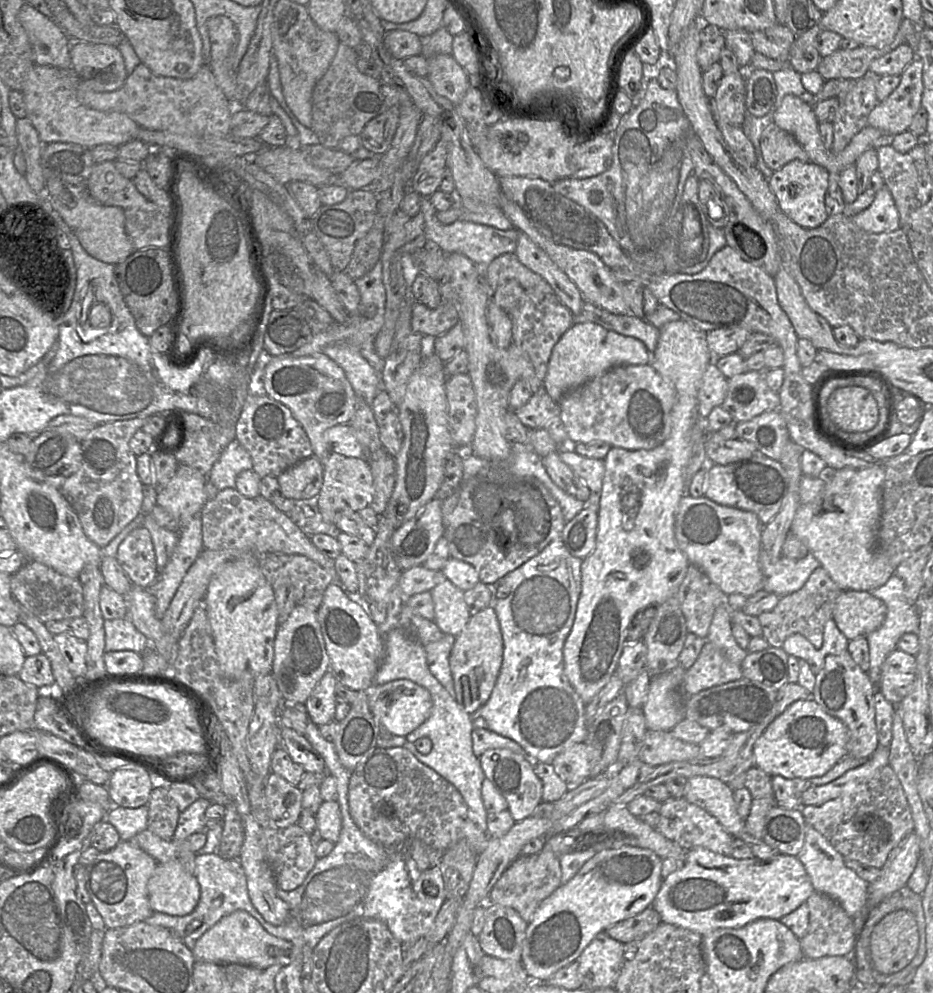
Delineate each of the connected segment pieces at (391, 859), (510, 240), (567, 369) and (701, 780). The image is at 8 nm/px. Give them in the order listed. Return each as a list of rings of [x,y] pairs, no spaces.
[[[311,721],[308,722],[307,727],[305,728],[304,736],[305,736],[305,738],[311,743],[311,745],[316,749],[316,751],[321,755],[321,757],[323,758],[323,760],[324,760],[324,762],[325,762],[325,770],[329,773],[329,775],[334,776],[334,778],[336,779],[337,794],[338,794],[336,801],[338,802],[339,807],[340,807],[341,819],[342,819],[342,828],[341,828],[341,832],[340,832],[340,835],[339,835],[339,839],[338,839],[338,841],[335,843],[333,850],[332,850],[327,856],[325,856],[325,857],[323,857],[323,858],[317,859],[317,861],[316,861],[316,863],[315,863],[313,869],[309,872],[309,874],[307,875],[307,877],[306,877],[306,879],[304,880],[304,882],[303,882],[298,888],[296,888],[296,889],[294,889],[294,890],[292,890],[292,891],[285,891],[285,890],[282,890],[282,889],[280,889],[280,888],[278,889],[278,891],[277,891],[278,896],[279,896],[283,901],[285,901],[285,902],[288,904],[288,906],[289,906],[289,915],[288,915],[288,918],[287,918],[287,920],[286,920],[286,922],[285,922],[284,924],[282,924],[282,925],[273,925],[273,924],[267,922],[265,919],[260,919],[260,918],[258,917],[258,916],[261,916],[261,914],[260,914],[260,913],[257,911],[257,909],[253,906],[253,904],[252,904],[252,902],[251,902],[251,900],[250,900],[249,893],[248,893],[248,887],[247,887],[247,877],[246,877],[244,868],[242,869],[242,871],[244,872],[244,875],[242,875],[242,886],[240,887],[240,894],[228,895],[227,898],[225,898],[225,901],[224,901],[224,902],[222,901],[222,903],[221,903],[219,906],[217,906],[217,907],[214,907],[214,906],[213,906],[213,903],[207,904],[207,905],[202,909],[202,911],[200,911],[200,916],[197,917],[197,918],[194,919],[194,920],[197,920],[197,919],[202,920],[202,919],[203,919],[203,922],[202,922],[202,924],[201,924],[199,927],[204,926],[204,925],[212,918],[212,916],[213,916],[219,909],[221,909],[225,904],[235,902],[235,904],[234,904],[234,905],[235,905],[235,909],[241,909],[241,910],[246,911],[247,913],[249,913],[252,917],[254,917],[254,918],[261,924],[261,926],[262,926],[269,934],[271,934],[271,935],[273,935],[273,936],[275,936],[275,937],[279,937],[279,938],[281,938],[281,939],[283,939],[283,940],[290,941],[290,942],[293,943],[297,948],[299,948],[299,956],[303,955],[303,957],[305,958],[305,960],[308,960],[308,961],[311,960],[311,966],[312,966],[312,952],[313,952],[314,947],[318,944],[318,942],[319,942],[327,933],[329,933],[332,929],[334,929],[335,927],[337,927],[337,926],[340,925],[341,923],[343,923],[343,922],[345,922],[345,921],[348,921],[348,920],[351,920],[351,919],[354,919],[354,918],[364,917],[364,918],[377,919],[377,920],[383,922],[383,923],[387,926],[387,928],[389,929],[389,931],[393,934],[393,936],[394,936],[399,942],[401,942],[403,945],[406,945],[406,944],[409,942],[409,933],[407,932],[407,930],[406,930],[406,928],[405,928],[406,919],[409,918],[409,917],[412,917],[412,916],[421,916],[422,926],[423,926],[423,928],[424,928],[424,934],[426,934],[426,933],[431,929],[432,924],[433,924],[433,922],[434,922],[434,920],[435,920],[435,918],[436,918],[436,916],[437,916],[437,914],[438,914],[438,912],[439,912],[441,906],[442,906],[443,903],[445,902],[445,900],[446,900],[446,894],[444,893],[444,891],[443,891],[443,893],[440,894],[440,895],[432,894],[431,892],[433,892],[433,890],[430,889],[428,892],[429,892],[431,895],[429,895],[426,891],[424,891],[424,889],[423,889],[423,883],[424,883],[424,881],[425,881],[426,879],[424,879],[424,877],[421,877],[421,876],[420,876],[420,872],[418,872],[418,870],[416,869],[417,866],[416,866],[415,861],[412,859],[412,857],[411,857],[410,855],[408,855],[408,844],[403,844],[401,847],[396,847],[396,848],[387,848],[387,847],[384,847],[384,846],[382,846],[382,845],[380,845],[380,844],[378,844],[378,843],[376,843],[376,842],[370,840],[369,838],[367,838],[367,837],[361,832],[361,830],[360,830],[360,829],[357,827],[357,825],[354,823],[354,821],[353,821],[353,819],[352,819],[352,817],[351,817],[351,815],[350,815],[349,806],[348,806],[348,785],[349,785],[349,779],[350,779],[351,771],[348,770],[347,768],[345,768],[345,767],[341,764],[341,762],[340,762],[340,760],[339,760],[339,758],[338,758],[338,755],[337,755],[337,752],[336,752],[336,749],[335,749],[335,746],[334,746],[334,743],[331,742],[331,741],[326,740],[326,739],[321,735],[320,731],[319,731],[319,728],[318,728],[313,722],[311,722]]]
[[[422,198],[420,213],[424,215],[424,234],[427,240],[446,254],[460,253],[479,267],[486,267],[500,255],[515,253],[518,240],[518,230],[516,228],[500,230],[491,226],[462,220],[443,224],[438,220],[437,210],[431,204],[429,198]]]
[[[573,323],[552,350],[543,388],[555,402],[559,403],[569,391],[615,366],[648,363],[650,363],[650,353],[640,340],[607,330],[596,323]]]
[[[692,776],[687,778],[683,798],[714,816],[734,837],[746,833],[746,821],[737,813],[733,790],[727,783],[708,776]]]

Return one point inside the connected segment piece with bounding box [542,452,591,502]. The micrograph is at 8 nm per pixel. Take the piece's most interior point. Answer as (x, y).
(560, 473)

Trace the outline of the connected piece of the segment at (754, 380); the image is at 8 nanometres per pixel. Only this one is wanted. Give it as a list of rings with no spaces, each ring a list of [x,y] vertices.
[[[747,371],[727,378],[727,392],[721,406],[734,422],[744,422],[778,409],[780,398],[768,387],[764,372]]]

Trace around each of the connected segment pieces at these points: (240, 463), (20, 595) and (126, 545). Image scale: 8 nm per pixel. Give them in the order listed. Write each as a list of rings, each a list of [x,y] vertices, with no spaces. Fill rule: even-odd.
[[[234,439],[222,452],[207,475],[207,482],[212,483],[218,491],[236,488],[238,474],[252,469],[249,453]]]
[[[35,561],[26,562],[11,575],[10,588],[14,599],[42,623],[83,617],[83,590],[79,579],[61,575],[50,567]]]
[[[141,526],[131,531],[119,545],[116,560],[133,585],[150,586],[157,577],[157,565],[148,529]]]

